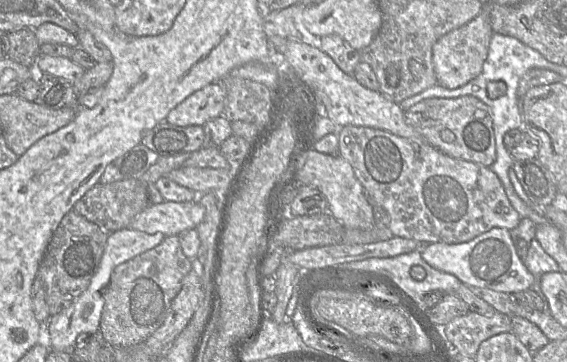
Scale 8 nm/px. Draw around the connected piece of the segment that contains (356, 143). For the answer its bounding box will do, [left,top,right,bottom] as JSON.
[338,126,521,245]

